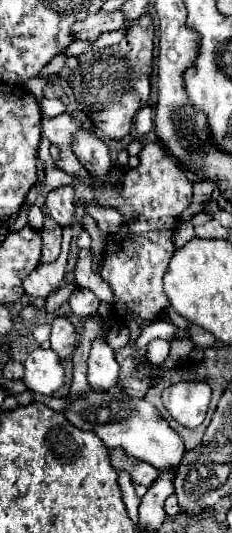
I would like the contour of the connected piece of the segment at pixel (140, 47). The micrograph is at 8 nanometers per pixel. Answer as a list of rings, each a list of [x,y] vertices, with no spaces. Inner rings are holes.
[[[131,28],[117,46],[93,48],[77,56],[79,66],[69,74],[69,86],[79,104],[79,110],[91,118],[91,124],[99,128],[107,138],[121,140],[131,132],[135,114],[149,100],[149,76],[153,70],[153,34],[147,36],[143,28]],[[129,96],[129,100],[127,100]]]

